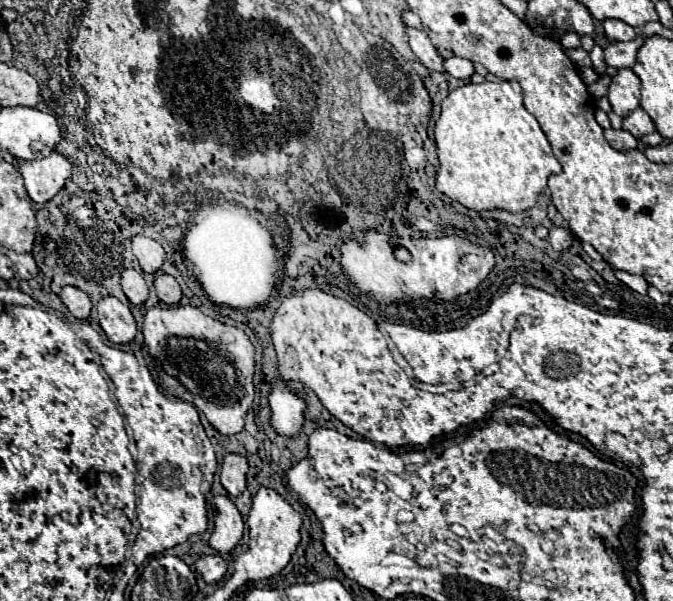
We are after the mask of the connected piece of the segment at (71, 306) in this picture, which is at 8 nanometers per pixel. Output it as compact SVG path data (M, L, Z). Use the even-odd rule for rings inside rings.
M64 286L62 294L60 294L62 302L66 304L66 308L76 316L76 318L88 318L90 310L92 310L92 302L88 298L86 292L82 292L76 286Z

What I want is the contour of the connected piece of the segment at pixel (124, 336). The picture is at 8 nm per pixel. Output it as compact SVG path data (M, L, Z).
M104 296L96 304L96 310L98 310L98 322L110 342L128 344L134 340L138 326L126 304L122 304L114 296Z

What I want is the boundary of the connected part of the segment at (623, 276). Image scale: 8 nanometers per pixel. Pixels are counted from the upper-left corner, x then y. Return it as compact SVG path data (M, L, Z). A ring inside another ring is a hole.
M618 270L618 272L616 272L616 278L618 278L620 282L624 282L628 288L632 288L634 292L638 292L638 294L646 294L646 290L648 290L648 282L646 282L644 276L640 276L640 274L630 274L630 272Z

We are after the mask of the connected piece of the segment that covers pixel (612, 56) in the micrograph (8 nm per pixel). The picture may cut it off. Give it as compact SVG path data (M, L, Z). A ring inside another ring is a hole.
M634 38L630 42L612 42L606 50L606 64L612 68L632 68L636 64L638 48L644 44L644 38Z

